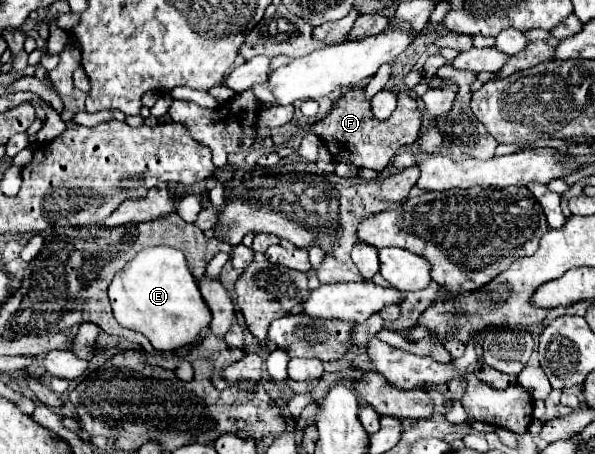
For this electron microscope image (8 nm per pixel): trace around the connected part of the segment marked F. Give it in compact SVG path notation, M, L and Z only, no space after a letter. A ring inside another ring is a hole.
M350 89L346 95L334 101L332 111L324 119L304 127L304 133L318 135L320 141L326 143L336 163L344 159L356 167L368 167L374 171L382 171L388 167L390 159L396 155L400 147L412 145L416 141L420 123L422 123L422 111L418 109L416 99L412 99L406 91L400 93L394 115L390 115L386 121L378 121L374 113L370 111L370 103L366 99L364 89Z

